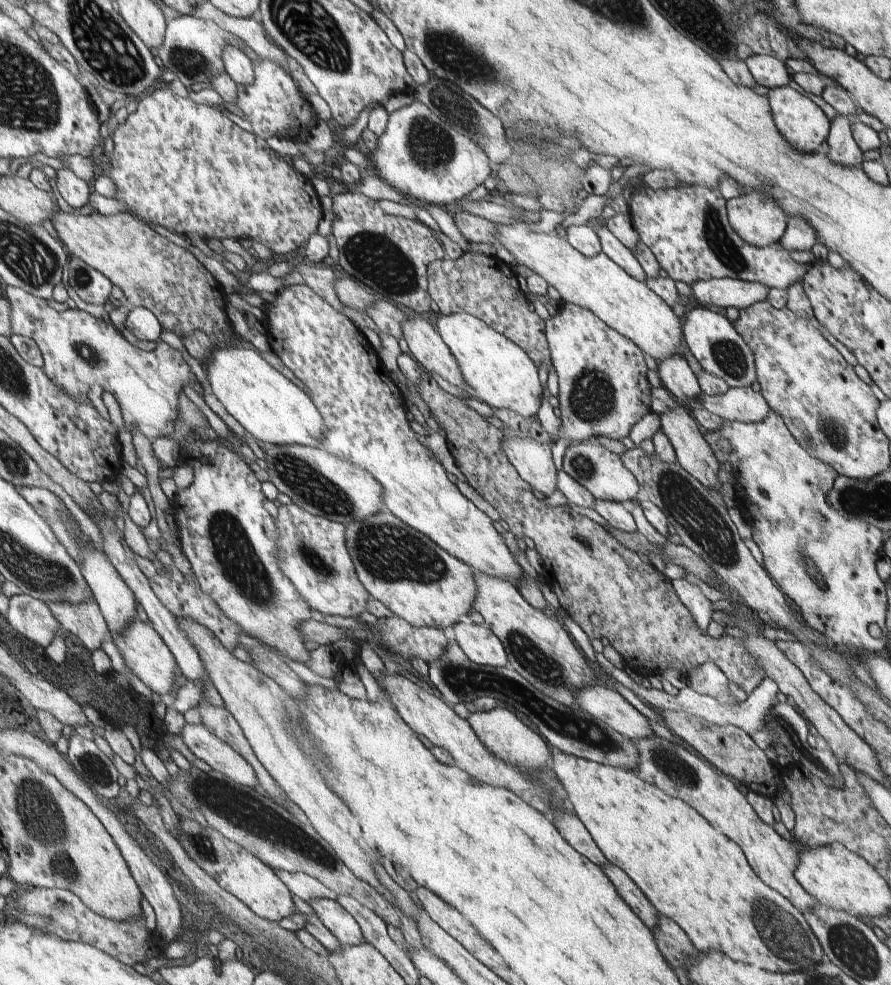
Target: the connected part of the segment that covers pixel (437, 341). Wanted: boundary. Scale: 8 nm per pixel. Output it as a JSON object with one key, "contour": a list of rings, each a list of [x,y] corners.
{"contour":[[[409,313],[409,320],[403,325],[403,338],[406,339],[409,353],[430,375],[438,374],[455,387],[463,388],[475,397],[475,391],[463,377],[457,358],[445,340],[420,314]]]}

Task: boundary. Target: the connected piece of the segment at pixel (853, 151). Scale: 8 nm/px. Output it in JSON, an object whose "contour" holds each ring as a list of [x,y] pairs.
{"contour":[[[837,115],[831,120],[826,142],[829,145],[827,156],[833,162],[846,167],[854,167],[864,162],[863,153],[854,141],[850,120],[845,115]]]}

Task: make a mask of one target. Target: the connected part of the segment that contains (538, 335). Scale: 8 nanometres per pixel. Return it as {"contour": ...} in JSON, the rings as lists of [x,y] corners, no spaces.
{"contour":[[[465,252],[457,260],[446,257],[433,261],[428,268],[428,293],[436,302],[442,315],[465,313],[488,324],[498,333],[520,346],[526,356],[538,364],[545,363],[550,370],[553,365],[544,336],[542,318],[530,310],[526,296],[518,288],[516,276],[512,272],[512,292],[510,292],[510,268],[494,256],[484,256],[479,253]]]}

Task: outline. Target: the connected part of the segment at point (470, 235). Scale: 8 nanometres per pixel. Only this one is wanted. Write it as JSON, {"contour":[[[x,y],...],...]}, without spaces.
{"contour":[[[459,211],[456,212],[454,223],[469,243],[484,243],[497,246],[497,224],[486,220],[486,218],[474,214]]]}

